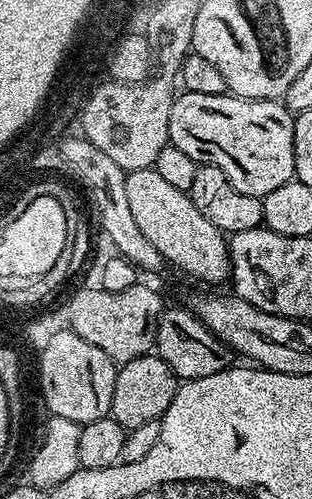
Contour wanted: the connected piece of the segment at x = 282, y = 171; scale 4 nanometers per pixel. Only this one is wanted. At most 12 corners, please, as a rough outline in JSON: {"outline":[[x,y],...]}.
{"outline":[[183,91],[169,143],[240,194],[295,179],[278,100]]}

